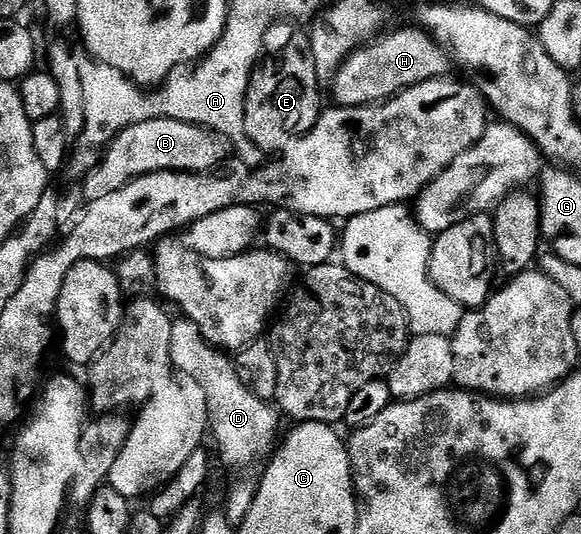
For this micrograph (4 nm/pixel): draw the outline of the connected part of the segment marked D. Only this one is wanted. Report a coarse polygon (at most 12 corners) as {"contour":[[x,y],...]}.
{"contour":[[186,317],[174,368],[207,397],[222,461],[247,469],[274,441],[280,412]]}

